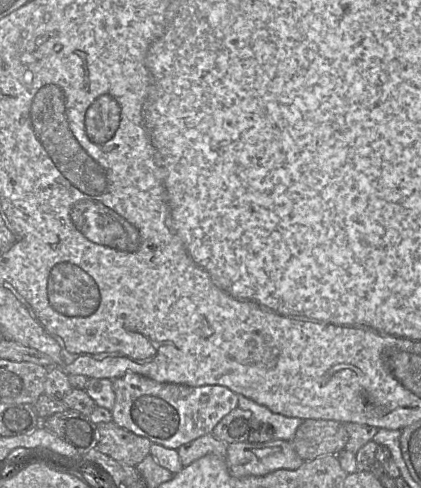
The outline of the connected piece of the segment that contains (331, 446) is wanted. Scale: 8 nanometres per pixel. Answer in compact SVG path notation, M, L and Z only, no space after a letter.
M305 419L298 426L291 446L303 461L342 451L347 443L345 425L334 420Z

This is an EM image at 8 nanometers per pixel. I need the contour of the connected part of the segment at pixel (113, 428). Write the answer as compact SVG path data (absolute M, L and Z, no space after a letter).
M113 421L99 423L97 427L99 431L97 450L112 459L136 466L150 454L152 442L146 437L121 428Z

